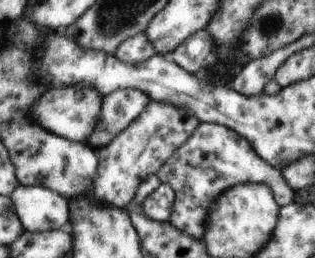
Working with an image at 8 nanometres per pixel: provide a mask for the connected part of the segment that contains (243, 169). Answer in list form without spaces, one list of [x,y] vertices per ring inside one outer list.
[[[199,123],[191,138],[171,154],[156,175],[175,193],[169,222],[181,234],[191,236],[191,240],[195,238],[197,242],[203,242],[203,228],[213,202],[233,186],[265,184],[280,207],[295,200],[295,191],[285,182],[281,171],[267,164],[246,138],[221,124]]]

